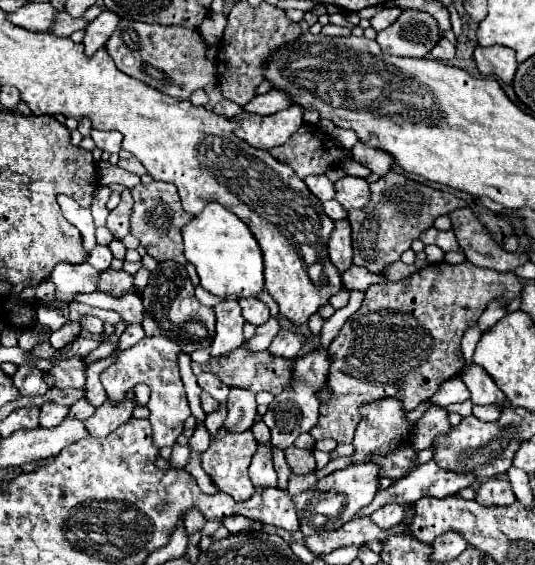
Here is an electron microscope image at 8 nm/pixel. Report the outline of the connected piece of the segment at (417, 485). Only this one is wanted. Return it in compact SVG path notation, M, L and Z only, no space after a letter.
M434 460L418 466L414 472L410 472L406 478L394 482L390 488L380 490L372 504L368 504L360 516L370 516L376 508L388 504L388 502L416 502L422 496L434 498L446 498L456 494L460 488L472 486L476 480L474 474L460 474L452 470L444 470L436 466Z

